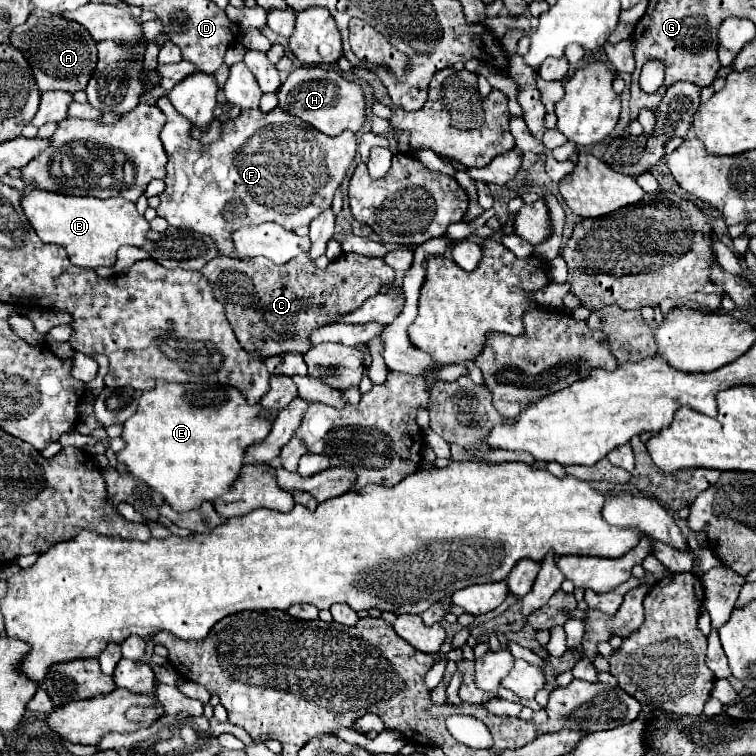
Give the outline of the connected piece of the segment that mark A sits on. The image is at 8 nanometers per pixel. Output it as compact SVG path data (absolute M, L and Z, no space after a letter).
M32 13L26 23L14 27L10 35L10 43L22 51L26 61L32 67L32 75L36 79L36 85L40 91L50 89L62 89L68 93L76 93L84 89L96 69L96 41L88 35L88 31L74 23L66 21L62 17L54 17L54 21L46 21Z

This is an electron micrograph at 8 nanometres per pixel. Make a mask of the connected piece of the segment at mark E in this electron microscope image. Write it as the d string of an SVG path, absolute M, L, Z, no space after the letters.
M158 379L156 389L142 391L138 411L124 423L122 439L126 445L116 453L116 459L134 479L158 491L174 511L190 511L200 503L214 501L226 493L242 469L244 449L256 441L262 441L270 433L272 425L258 419L260 411L262 405L248 405L246 397L230 385L168 383Z

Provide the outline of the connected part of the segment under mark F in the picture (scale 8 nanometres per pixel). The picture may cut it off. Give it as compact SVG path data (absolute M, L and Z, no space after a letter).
M168 97L158 99L158 109L166 115L166 125L160 133L162 145L168 153L166 167L166 189L160 195L160 207L156 209L172 227L190 229L200 235L210 235L222 255L234 253L234 243L230 233L244 225L260 225L266 221L290 227L292 231L300 225L308 225L316 215L332 205L334 191L342 183L354 155L358 149L358 139L352 131L344 131L338 137L328 137L302 119L288 115L280 107L270 113L260 113L260 109L246 109L236 119L228 121L222 131L222 139L212 145L202 145L190 137L188 119L182 117L168 101Z

